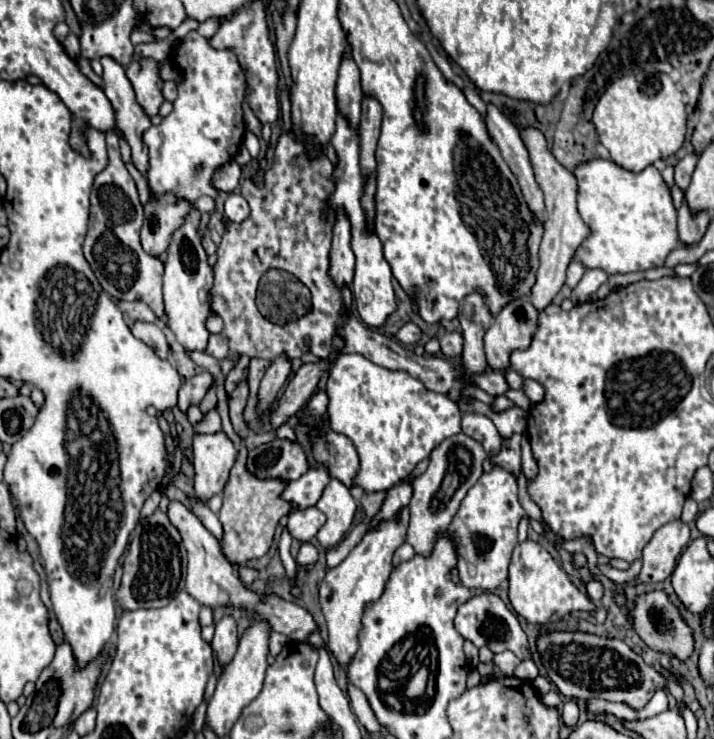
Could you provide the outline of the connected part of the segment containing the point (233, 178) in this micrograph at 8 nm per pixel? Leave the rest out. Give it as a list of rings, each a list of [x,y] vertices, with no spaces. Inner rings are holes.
[[[236,161],[224,163],[216,173],[214,173],[214,185],[220,191],[232,193],[240,183],[240,165]]]

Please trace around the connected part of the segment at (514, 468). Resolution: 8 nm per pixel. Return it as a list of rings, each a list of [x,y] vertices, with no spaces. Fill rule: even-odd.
[[[514,434],[512,437],[502,439],[502,447],[496,455],[492,455],[492,463],[500,465],[502,469],[510,471],[516,479],[520,477],[521,469],[521,434]]]

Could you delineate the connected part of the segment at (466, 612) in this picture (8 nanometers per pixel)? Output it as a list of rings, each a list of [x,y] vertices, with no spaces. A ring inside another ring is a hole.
[[[480,593],[474,595],[472,599],[468,599],[464,605],[458,607],[458,615],[454,619],[454,625],[458,629],[458,633],[464,639],[470,639],[476,647],[484,647],[488,643],[488,647],[492,649],[492,653],[502,653],[502,651],[512,651],[518,659],[530,659],[530,647],[528,647],[528,639],[526,633],[522,631],[518,617],[506,607],[506,603],[494,595],[494,593]]]

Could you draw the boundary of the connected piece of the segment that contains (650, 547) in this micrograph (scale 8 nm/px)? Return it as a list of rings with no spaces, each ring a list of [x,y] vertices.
[[[682,521],[660,527],[652,541],[644,547],[642,569],[638,579],[642,583],[660,583],[668,579],[676,567],[676,561],[684,547],[690,543],[690,529]]]

